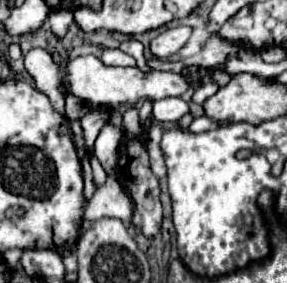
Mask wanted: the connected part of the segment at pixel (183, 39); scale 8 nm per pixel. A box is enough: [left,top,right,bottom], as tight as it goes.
[150,26,192,60]

